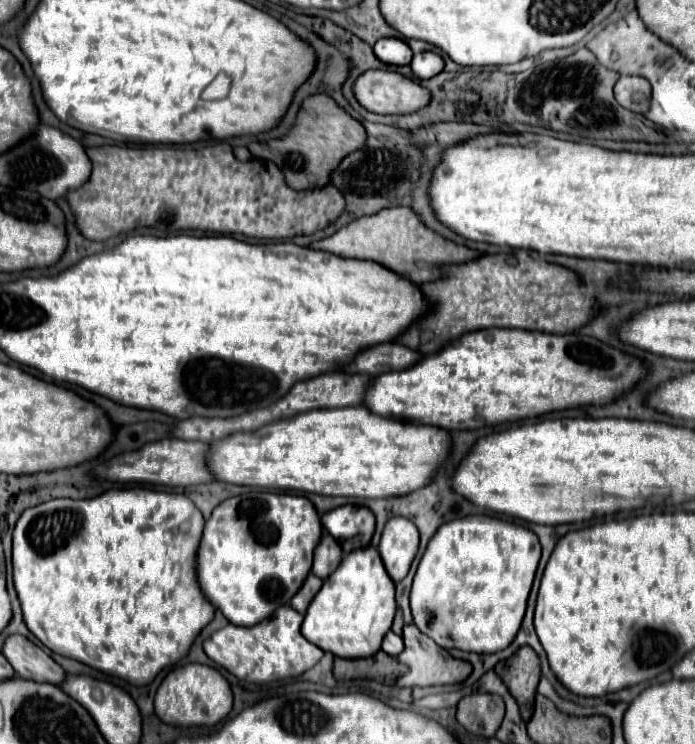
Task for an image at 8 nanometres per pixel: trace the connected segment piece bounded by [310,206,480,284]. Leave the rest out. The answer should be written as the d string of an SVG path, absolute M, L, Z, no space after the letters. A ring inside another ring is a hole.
M408 206L384 208L372 216L358 218L334 232L332 236L312 242L310 248L324 250L342 258L372 260L414 284L436 280L436 276L440 276L440 264L462 264L464 260L474 260L476 256L480 256L480 252L474 252L466 246L458 246L428 230Z

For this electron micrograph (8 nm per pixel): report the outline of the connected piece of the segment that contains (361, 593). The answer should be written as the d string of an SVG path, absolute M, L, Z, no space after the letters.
M366 546L342 558L340 566L324 580L320 592L310 602L302 636L340 658L368 658L380 650L380 640L390 630L396 612L394 582L388 576L376 548Z

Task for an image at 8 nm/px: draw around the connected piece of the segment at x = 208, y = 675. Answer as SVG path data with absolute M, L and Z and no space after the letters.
M184 664L168 672L162 680L156 700L156 714L168 724L180 726L214 726L232 710L232 692L228 680L214 668L204 664Z

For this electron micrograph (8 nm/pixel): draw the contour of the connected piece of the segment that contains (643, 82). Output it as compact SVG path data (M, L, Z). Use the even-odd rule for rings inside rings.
M620 76L614 96L624 108L644 114L650 104L650 82L642 76Z

